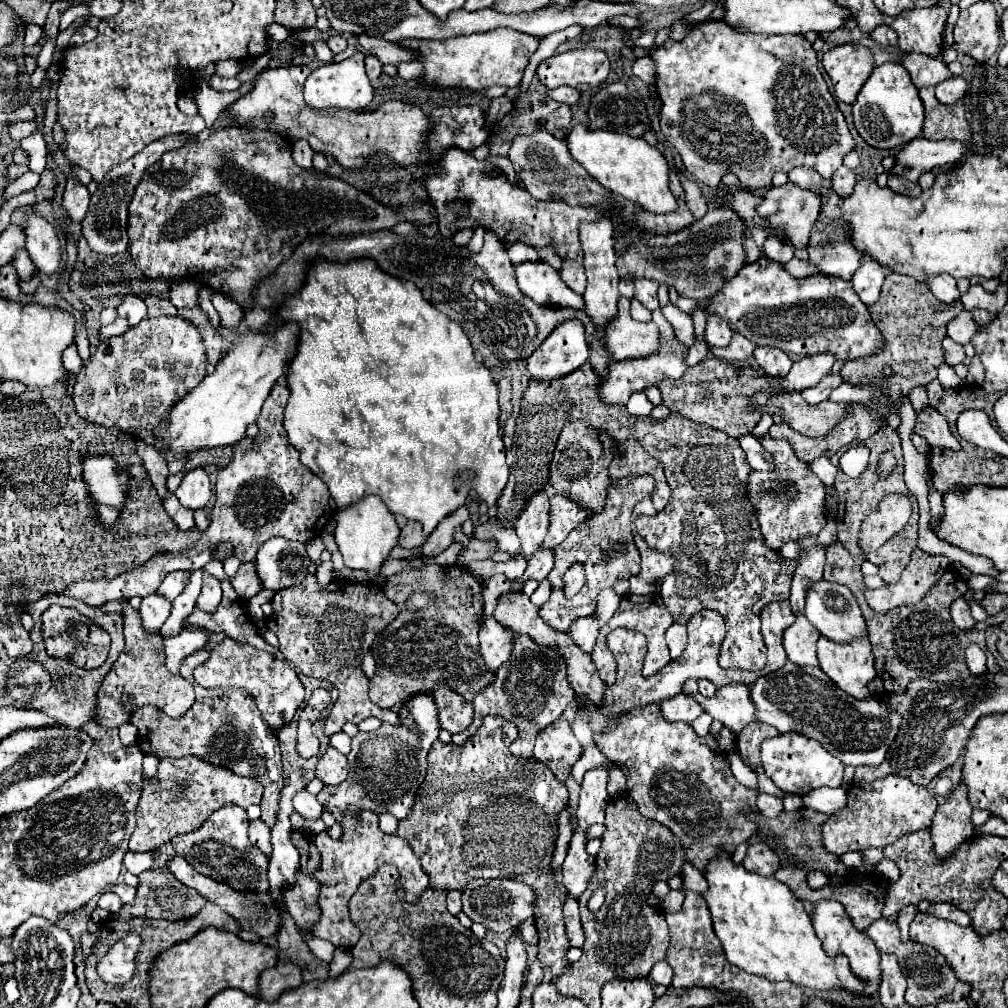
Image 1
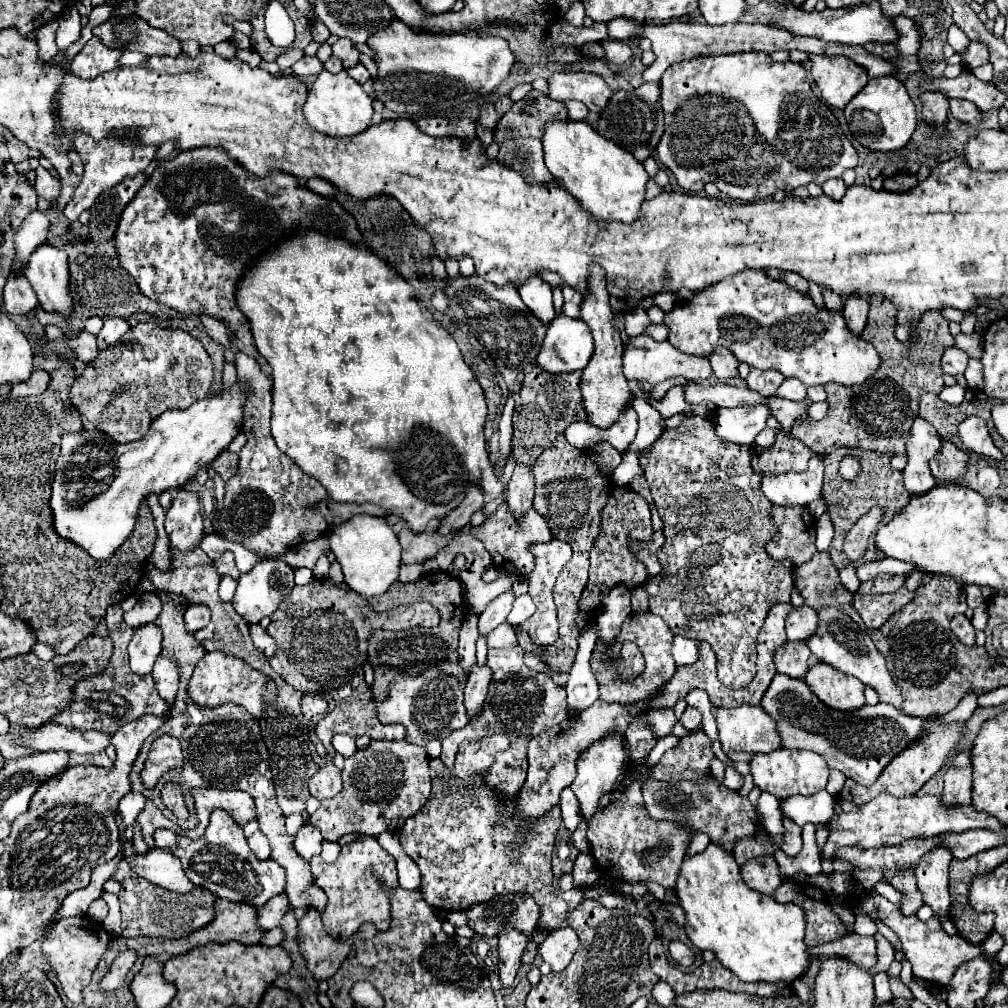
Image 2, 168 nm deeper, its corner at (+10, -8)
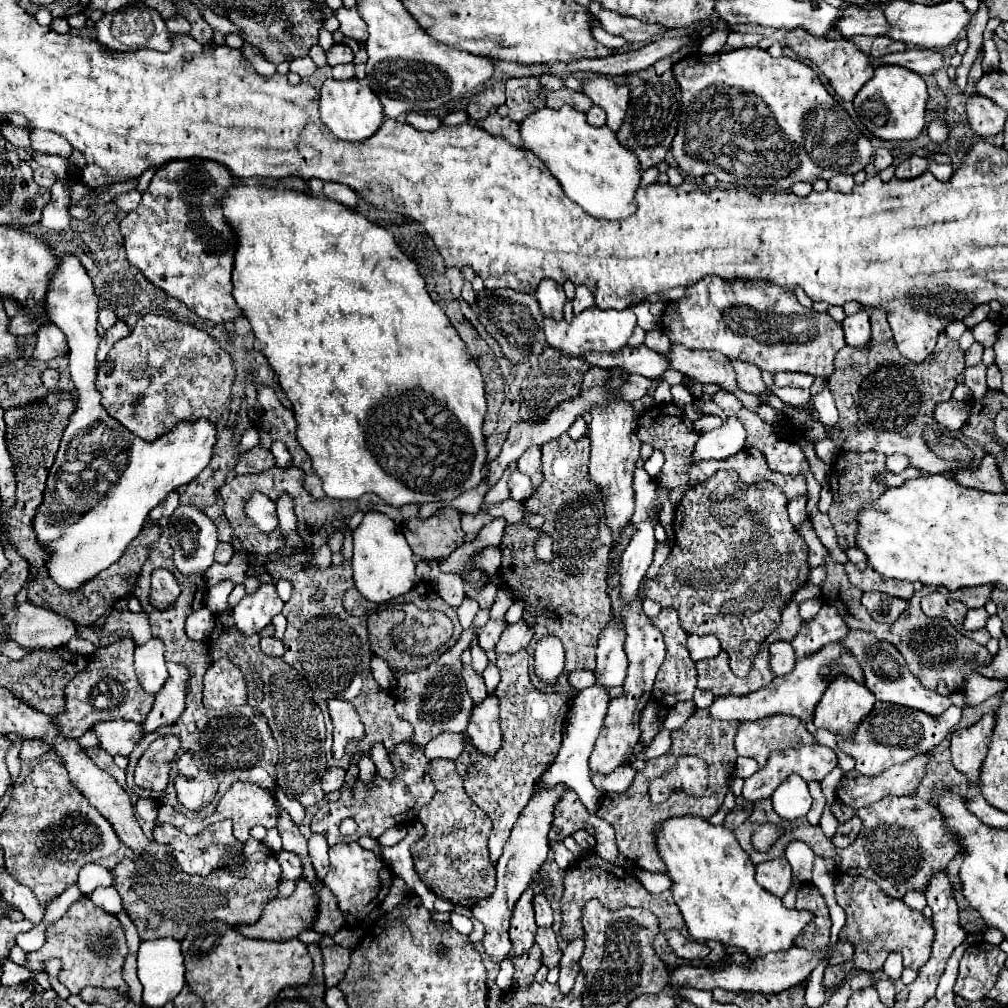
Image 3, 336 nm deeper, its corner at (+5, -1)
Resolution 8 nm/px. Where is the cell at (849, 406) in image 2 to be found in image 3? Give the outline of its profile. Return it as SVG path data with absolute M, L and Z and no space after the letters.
M871 309L871 329L873 329L873 349L869 349L869 353L859 353L859 349L849 349L843 347L837 355L835 355L835 369L827 379L829 391L835 397L837 409L839 409L839 425L837 429L831 429L831 439L835 441L835 445L839 449L849 449L849 451L879 451L883 455L893 455L893 453L903 453L909 457L911 467L919 469L921 473L927 475L935 475L935 473L949 473L955 475L957 471L965 471L965 469L974 469L977 467L982 458L987 454L986 449L976 441L963 435L957 430L959 440L974 453L974 462L965 464L965 461L945 461L941 457L937 457L933 451L927 449L927 445L923 443L921 431L925 425L935 423L933 419L933 411L939 403L949 401L955 389L955 377L961 375L965 371L965 353L959 347L957 341L949 339L945 333L941 333L933 353L925 359L925 363L913 363L907 361L905 357L901 357L901 353L897 353L897 345L893 341L893 333L891 327L887 323L885 311L881 309Z

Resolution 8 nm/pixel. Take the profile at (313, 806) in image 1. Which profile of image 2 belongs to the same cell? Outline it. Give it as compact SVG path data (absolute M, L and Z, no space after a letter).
M302 812L302 820L304 824L300 826L296 840L294 840L294 848L300 856L304 856L306 860L310 860L312 856L320 854L320 844L322 844L322 834L320 830L310 822L308 812Z

